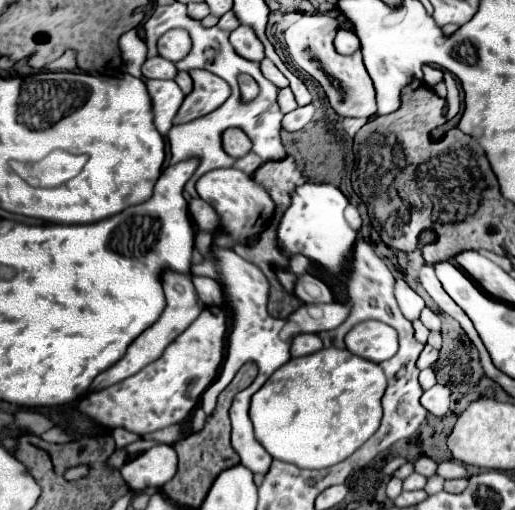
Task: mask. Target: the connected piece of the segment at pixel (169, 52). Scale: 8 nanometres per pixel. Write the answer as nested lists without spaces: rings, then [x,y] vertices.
[[[168,30],[160,40],[158,40],[158,54],[162,58],[168,58],[172,62],[182,60],[190,52],[190,36],[184,30]]]

